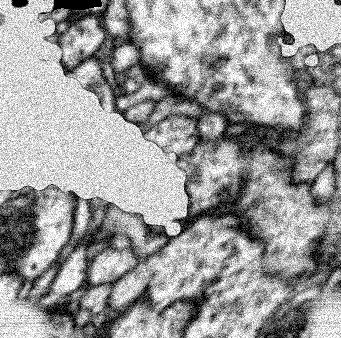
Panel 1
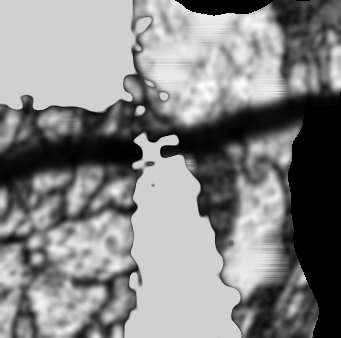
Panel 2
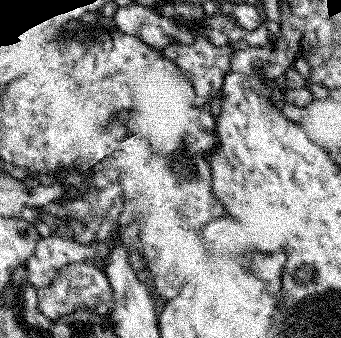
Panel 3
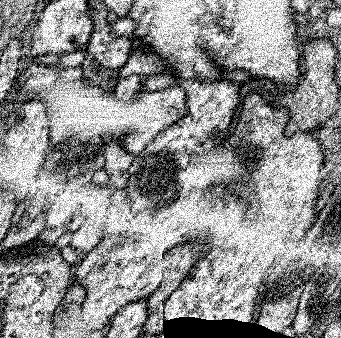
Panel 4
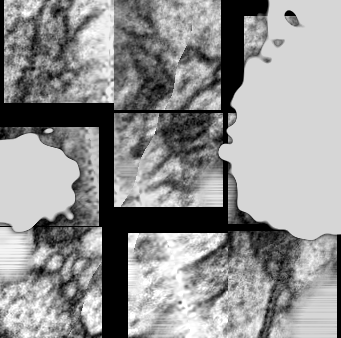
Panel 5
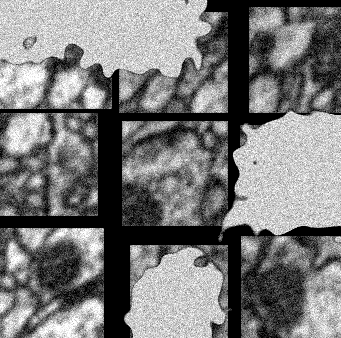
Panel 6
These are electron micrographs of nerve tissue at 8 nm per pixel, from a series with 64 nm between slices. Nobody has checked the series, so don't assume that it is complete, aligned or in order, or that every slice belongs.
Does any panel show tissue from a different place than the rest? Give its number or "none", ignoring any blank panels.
3

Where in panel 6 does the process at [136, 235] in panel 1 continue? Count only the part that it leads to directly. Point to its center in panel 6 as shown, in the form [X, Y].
[17, 260]

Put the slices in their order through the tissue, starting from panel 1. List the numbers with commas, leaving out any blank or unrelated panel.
1, 4, 6, 2, 5

